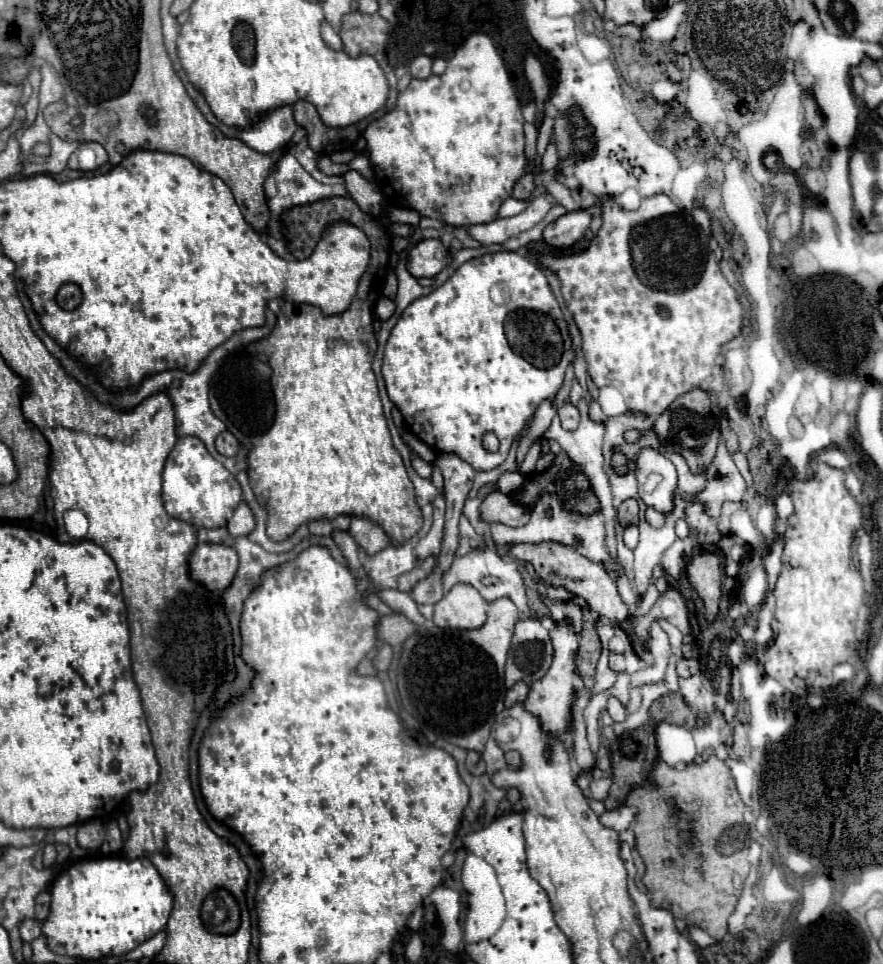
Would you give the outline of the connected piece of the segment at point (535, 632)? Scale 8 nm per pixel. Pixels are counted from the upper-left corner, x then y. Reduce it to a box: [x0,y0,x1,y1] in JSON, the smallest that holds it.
[506,618,554,688]

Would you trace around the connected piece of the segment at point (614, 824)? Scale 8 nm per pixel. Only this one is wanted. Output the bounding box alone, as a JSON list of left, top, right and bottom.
[600,806,634,834]

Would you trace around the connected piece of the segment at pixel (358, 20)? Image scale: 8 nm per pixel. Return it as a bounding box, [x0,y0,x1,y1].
[340,12,396,110]

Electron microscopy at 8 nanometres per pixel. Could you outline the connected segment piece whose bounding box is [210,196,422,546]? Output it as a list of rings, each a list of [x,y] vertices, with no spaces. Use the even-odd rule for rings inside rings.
[[[350,196],[318,200],[314,204],[288,210],[282,216],[282,232],[290,242],[288,248],[292,254],[302,260],[312,254],[322,230],[336,220],[346,220],[362,228],[372,242],[372,270],[364,272],[364,296],[354,298],[346,312],[334,316],[324,316],[316,306],[284,302],[278,322],[268,338],[252,342],[226,356],[210,386],[210,406],[248,450],[248,480],[258,504],[268,510],[266,534],[270,540],[282,542],[290,538],[298,526],[308,524],[310,520],[334,520],[346,514],[364,516],[378,524],[386,532],[390,546],[394,546],[404,544],[418,532],[418,528],[422,528],[422,512],[416,504],[414,486],[406,474],[402,458],[392,446],[376,388],[376,376],[372,372],[376,338],[372,330],[372,302],[368,290],[374,288],[376,282],[376,292],[382,294],[388,270],[390,238],[384,224],[380,228],[378,220],[366,216],[366,212],[362,212]]]

